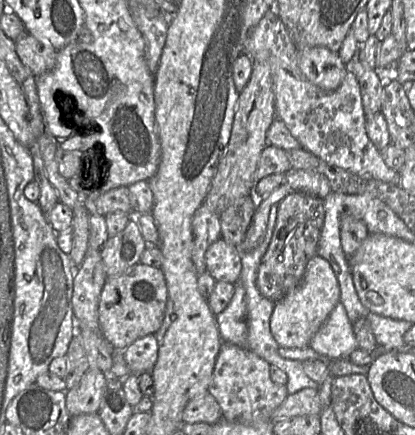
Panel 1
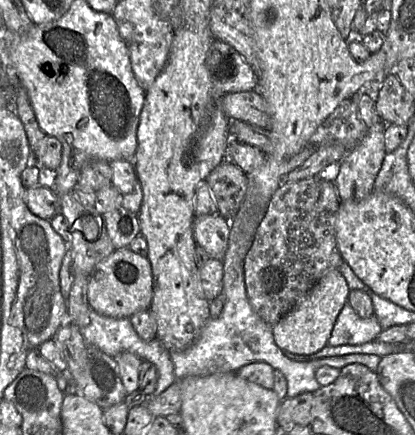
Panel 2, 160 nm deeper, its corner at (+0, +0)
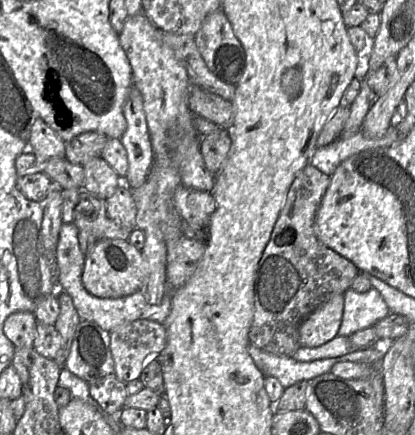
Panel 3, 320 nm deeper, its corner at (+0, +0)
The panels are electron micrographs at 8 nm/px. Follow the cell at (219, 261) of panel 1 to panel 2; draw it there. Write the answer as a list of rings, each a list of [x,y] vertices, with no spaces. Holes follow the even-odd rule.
[[[219,213],[215,215],[195,216],[193,236],[210,258],[223,261],[228,248],[230,221]]]

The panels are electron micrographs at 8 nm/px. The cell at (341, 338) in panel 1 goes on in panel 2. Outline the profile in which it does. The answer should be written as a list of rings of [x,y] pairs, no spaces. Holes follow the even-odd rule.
[[[349,302],[340,311],[328,339],[328,345],[360,345],[372,342],[381,333],[382,327],[375,314],[363,319],[357,315]]]

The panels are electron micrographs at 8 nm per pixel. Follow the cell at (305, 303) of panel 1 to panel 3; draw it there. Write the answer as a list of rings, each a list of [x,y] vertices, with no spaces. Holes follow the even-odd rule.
[[[333,295],[313,311],[299,327],[301,348],[319,347],[337,336],[344,308],[344,295]]]

